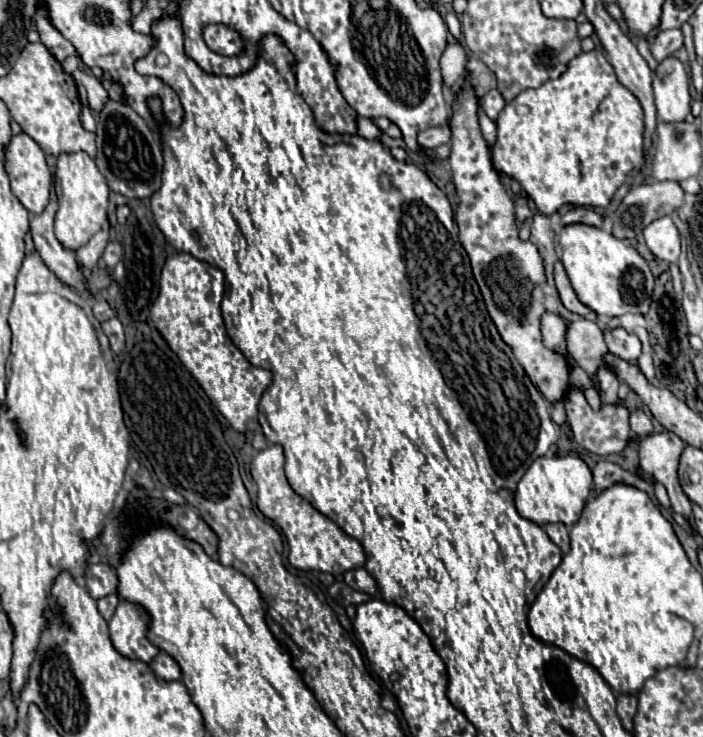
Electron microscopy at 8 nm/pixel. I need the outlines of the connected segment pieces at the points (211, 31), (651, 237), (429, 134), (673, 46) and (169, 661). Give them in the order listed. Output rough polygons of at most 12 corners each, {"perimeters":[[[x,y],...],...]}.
{"perimeters":[[[223,25],[203,29],[205,43],[221,55],[243,51],[237,31]],[[671,217],[643,229],[651,253],[667,263],[679,257],[679,231]],[[431,127],[419,133],[419,143],[439,147],[451,141],[451,127]],[[679,29],[655,33],[649,49],[655,61],[663,61],[683,45]],[[165,651],[151,661],[151,669],[165,681],[181,679],[181,669]]]}

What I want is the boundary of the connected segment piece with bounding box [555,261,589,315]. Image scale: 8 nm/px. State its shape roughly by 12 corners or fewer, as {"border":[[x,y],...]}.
{"border":[[561,261],[555,263],[555,283],[569,311],[587,315],[577,299]]}

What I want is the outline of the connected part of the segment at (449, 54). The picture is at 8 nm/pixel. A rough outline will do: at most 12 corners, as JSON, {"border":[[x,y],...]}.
{"border":[[451,41],[441,57],[445,87],[463,77],[467,53]]}

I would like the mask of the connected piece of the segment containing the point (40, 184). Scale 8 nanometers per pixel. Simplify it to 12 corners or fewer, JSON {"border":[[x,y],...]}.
{"border":[[27,133],[5,147],[13,195],[39,215],[49,203],[45,153]]}

